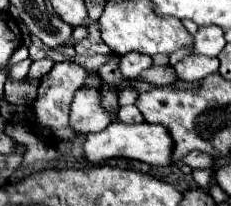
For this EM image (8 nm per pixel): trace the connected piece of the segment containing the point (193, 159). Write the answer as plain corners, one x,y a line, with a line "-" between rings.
191,151
189,155
183,157
183,163
189,165
191,169
213,169
215,167
215,159
201,151

